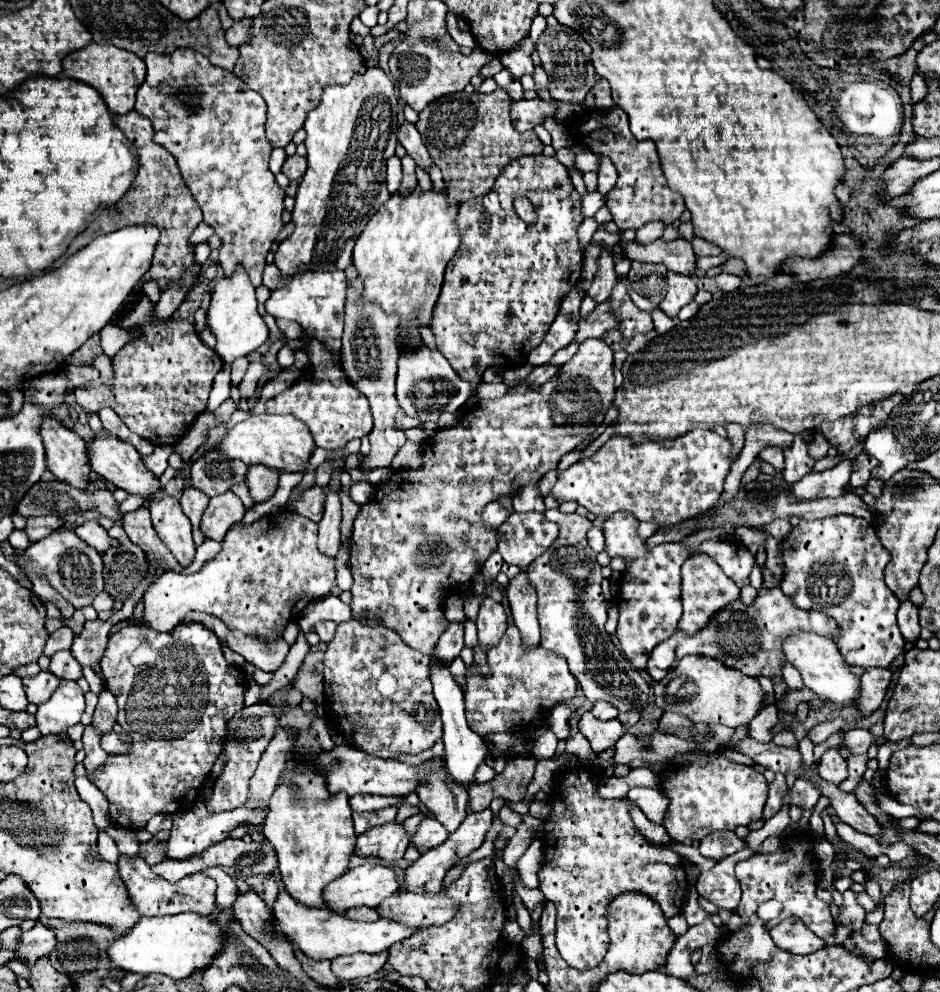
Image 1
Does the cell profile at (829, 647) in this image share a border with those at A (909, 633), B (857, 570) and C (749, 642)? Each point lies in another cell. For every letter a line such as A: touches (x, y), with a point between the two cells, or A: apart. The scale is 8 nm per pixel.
A: apart
B: touches (841, 652)
C: touches (797, 635)

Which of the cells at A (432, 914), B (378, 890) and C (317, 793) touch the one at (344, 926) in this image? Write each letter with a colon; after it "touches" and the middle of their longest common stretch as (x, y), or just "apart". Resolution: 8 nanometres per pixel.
A: touches (399, 922)
B: touches (335, 911)
C: touches (293, 897)

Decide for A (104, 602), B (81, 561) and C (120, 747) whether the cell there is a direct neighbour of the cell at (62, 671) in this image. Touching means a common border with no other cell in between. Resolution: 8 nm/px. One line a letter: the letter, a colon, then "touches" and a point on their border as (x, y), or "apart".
A: apart
B: apart
C: apart

